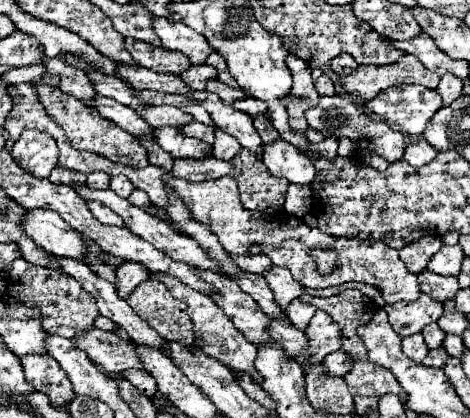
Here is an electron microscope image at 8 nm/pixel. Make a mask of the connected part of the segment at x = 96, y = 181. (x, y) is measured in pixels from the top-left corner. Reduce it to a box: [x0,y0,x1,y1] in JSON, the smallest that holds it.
[87,173,111,189]

